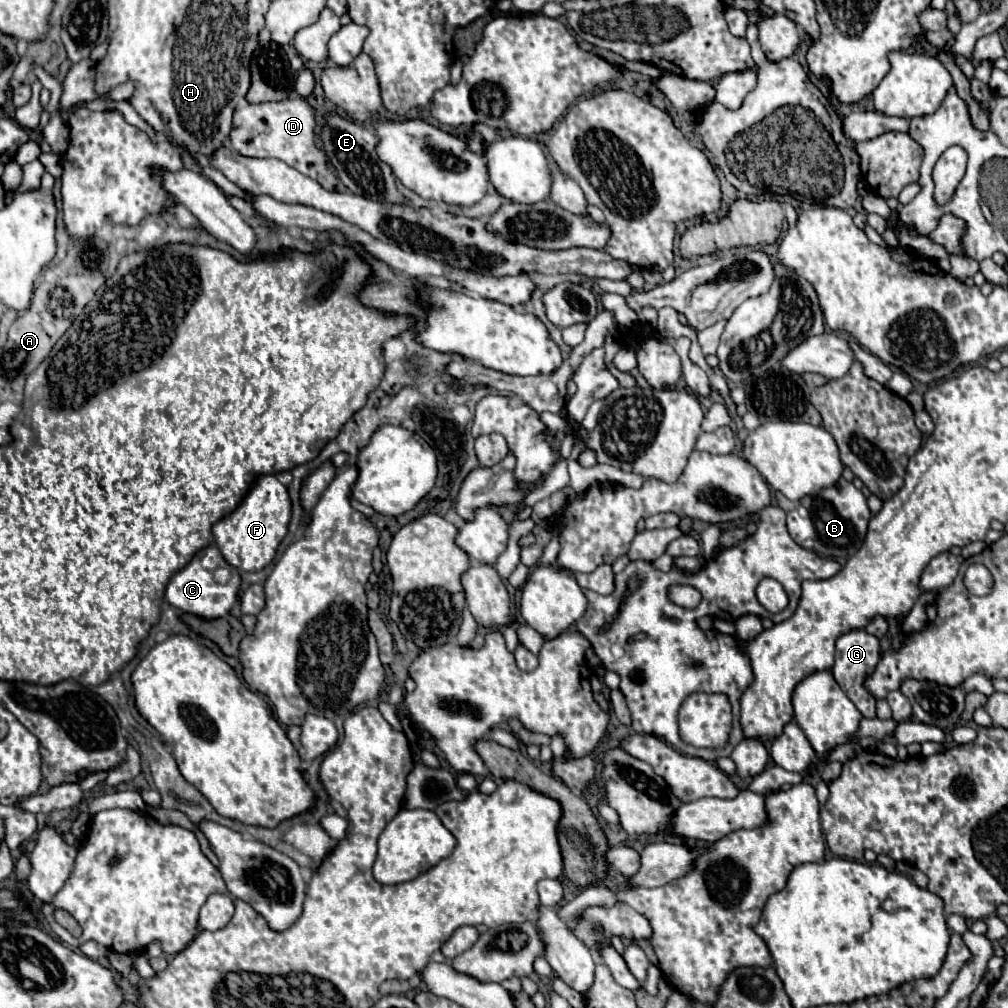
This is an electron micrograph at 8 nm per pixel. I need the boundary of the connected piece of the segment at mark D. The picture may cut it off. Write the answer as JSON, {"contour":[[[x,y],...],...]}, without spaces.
{"contour":[[[302,97],[286,99],[280,103],[242,103],[242,107],[234,111],[228,139],[236,153],[246,157],[276,157],[332,191],[336,187],[336,175],[330,169],[324,153],[314,143],[314,127],[314,111]]]}

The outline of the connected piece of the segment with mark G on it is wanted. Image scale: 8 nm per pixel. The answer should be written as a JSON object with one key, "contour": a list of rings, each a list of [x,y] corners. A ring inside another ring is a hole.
{"contour":[[[854,629],[836,639],[836,663],[832,667],[832,673],[842,687],[842,691],[852,699],[852,703],[860,709],[864,717],[876,717],[876,699],[874,695],[864,687],[866,677],[874,673],[874,667],[880,661],[880,641],[866,633],[864,629]]]}

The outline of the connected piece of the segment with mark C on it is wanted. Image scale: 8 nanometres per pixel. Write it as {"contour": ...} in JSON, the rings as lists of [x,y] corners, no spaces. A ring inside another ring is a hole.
{"contour":[[[208,545],[204,549],[200,549],[192,561],[182,569],[178,571],[170,583],[168,583],[168,589],[166,589],[166,601],[174,607],[178,607],[180,611],[184,613],[192,613],[200,619],[220,619],[220,617],[226,617],[236,601],[236,595],[238,595],[238,587],[240,587],[240,573],[238,569],[230,567],[226,563],[226,559],[222,557],[222,553],[218,551],[216,545]],[[218,567],[226,567],[232,571],[232,579],[226,583],[226,585],[220,585],[220,583],[214,583],[212,579],[212,571],[218,569]]]}

